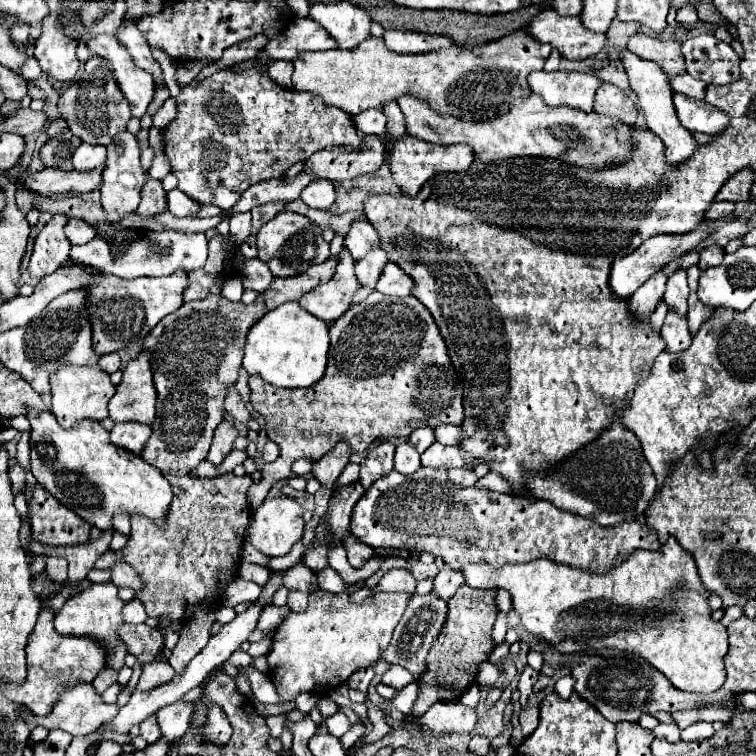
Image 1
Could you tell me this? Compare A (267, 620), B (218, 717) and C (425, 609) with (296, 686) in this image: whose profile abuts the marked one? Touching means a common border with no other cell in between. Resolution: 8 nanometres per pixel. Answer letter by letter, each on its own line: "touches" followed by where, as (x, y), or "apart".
A: touches (280, 622)
B: apart
C: touches (395, 627)

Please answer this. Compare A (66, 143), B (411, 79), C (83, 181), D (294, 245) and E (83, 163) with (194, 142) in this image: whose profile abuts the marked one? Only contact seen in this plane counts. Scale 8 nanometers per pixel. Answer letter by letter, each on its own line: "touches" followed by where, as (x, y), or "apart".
A: apart
B: touches (323, 101)
C: apart
D: apart
E: apart

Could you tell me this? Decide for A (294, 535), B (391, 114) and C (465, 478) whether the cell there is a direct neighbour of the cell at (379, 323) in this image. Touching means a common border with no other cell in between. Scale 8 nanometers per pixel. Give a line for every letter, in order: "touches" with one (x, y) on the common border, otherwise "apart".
A: touches (259, 505)
B: apart
C: apart

